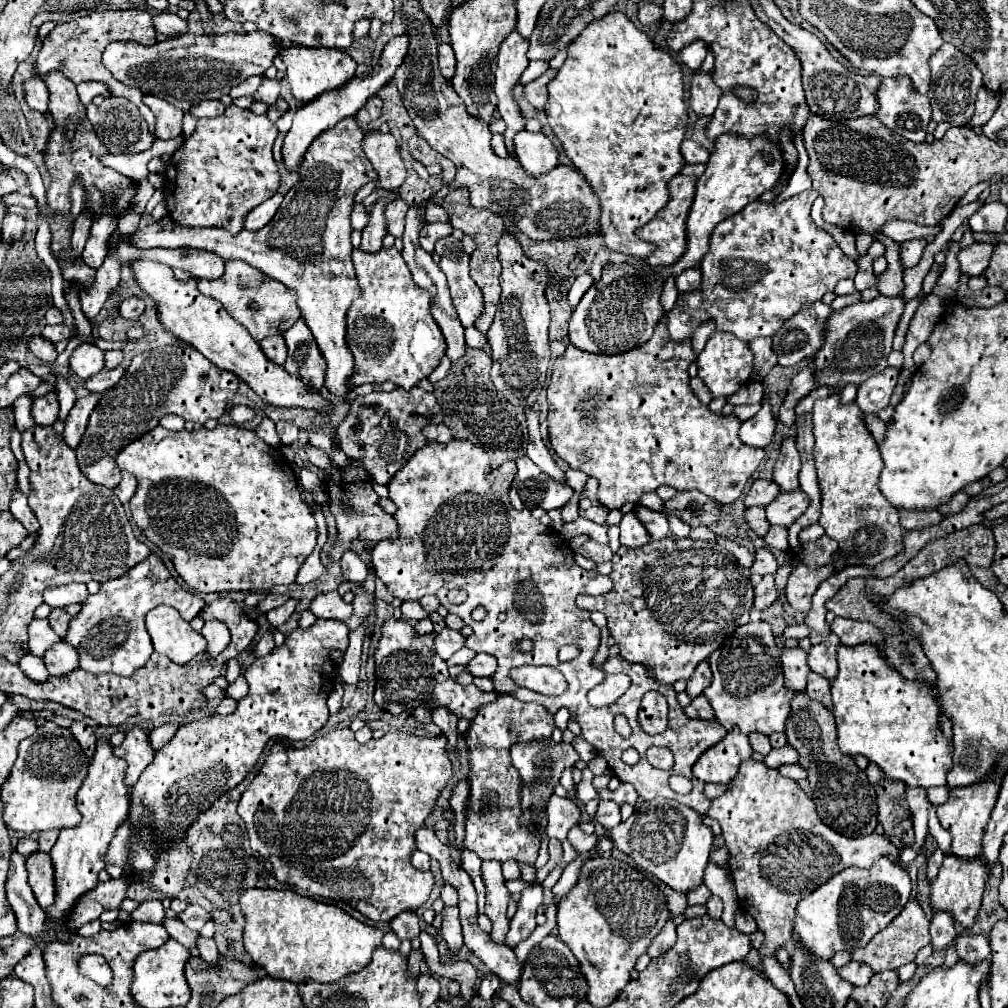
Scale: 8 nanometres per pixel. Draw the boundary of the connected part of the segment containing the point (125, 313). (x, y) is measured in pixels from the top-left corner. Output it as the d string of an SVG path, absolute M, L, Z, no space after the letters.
M132 296L132 298L126 298L126 300L120 304L120 316L126 318L126 320L138 320L140 314L144 312L144 308L146 308L144 300Z

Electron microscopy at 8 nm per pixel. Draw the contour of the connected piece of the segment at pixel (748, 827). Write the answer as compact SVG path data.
M752 758L740 764L732 790L712 800L706 816L718 820L722 826L740 908L750 912L758 930L766 934L760 956L774 954L778 946L784 946L792 938L798 902L828 878L846 866L866 868L880 856L900 854L884 836L846 838L834 832L820 820L814 802L794 780Z

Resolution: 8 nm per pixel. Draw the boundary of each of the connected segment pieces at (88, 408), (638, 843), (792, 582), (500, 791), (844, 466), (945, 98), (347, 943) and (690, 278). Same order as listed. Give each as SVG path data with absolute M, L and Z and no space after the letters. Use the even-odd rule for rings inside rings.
M88 394L88 396L76 400L74 408L70 410L70 414L66 418L66 428L64 428L62 436L64 436L64 442L72 450L78 448L80 438L82 438L82 434L86 430L86 424L88 424L88 416L94 410L94 406L98 404L98 400L100 400L100 394Z
M666 798L642 802L634 814L610 830L614 846L628 854L638 866L652 872L676 892L688 892L702 884L702 874L710 856L714 834L704 824L702 814L684 804L670 804Z
M796 564L786 584L786 598L790 606L800 612L810 612L814 592L832 574L834 574L834 566L826 566L816 572L810 572L804 564Z
M498 694L498 700L482 706L472 720L472 728L466 734L466 742L470 746L470 812L466 818L466 846L474 850L482 860L492 858L498 862L506 862L510 858L522 860L522 862L536 862L538 856L538 844L534 844L534 836L518 826L520 816L520 804L518 804L518 792L520 792L520 780L518 772L510 764L510 746L516 742L530 742L538 738L550 738L554 728L554 716L536 702L522 702L514 698L512 694Z
M830 394L828 398L816 400L812 410L812 422L814 422L814 460L818 470L818 482L822 488L822 510L818 524L824 526L826 536L838 540L840 552L846 558L848 564L864 564L864 566L876 566L878 562L896 556L902 552L902 536L904 530L900 526L898 508L894 508L882 492L878 492L878 476L882 472L882 456L878 450L878 444L874 436L870 434L864 412L856 402L842 404L840 394Z
M944 42L942 48L930 58L930 70L932 70L932 80L930 80L930 104L932 104L932 120L942 122L950 120L954 126L964 126L972 114L974 114L974 100L976 92L982 86L982 72L978 70L976 62L958 50L954 44Z
M250 888L240 896L246 916L244 948L252 962L278 980L300 984L304 980L336 982L342 976L364 970L372 960L372 950L382 942L382 930L362 924L342 908L316 902L292 890Z
M700 266L688 268L688 270L684 270L684 272L676 278L676 288L678 288L678 292L692 292L692 290L698 290L700 284L702 284Z

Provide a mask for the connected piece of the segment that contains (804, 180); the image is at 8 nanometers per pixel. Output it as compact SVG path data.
M800 130L796 134L796 138L794 139L794 144L799 153L799 161L794 174L792 174L792 178L790 178L789 186L783 190L780 194L778 194L774 200L772 200L771 204L779 204L780 202L792 197L796 194L799 194L803 191L809 190L812 188L812 180L807 174L807 167L809 158L807 155L807 151L804 147L803 143L803 132Z

